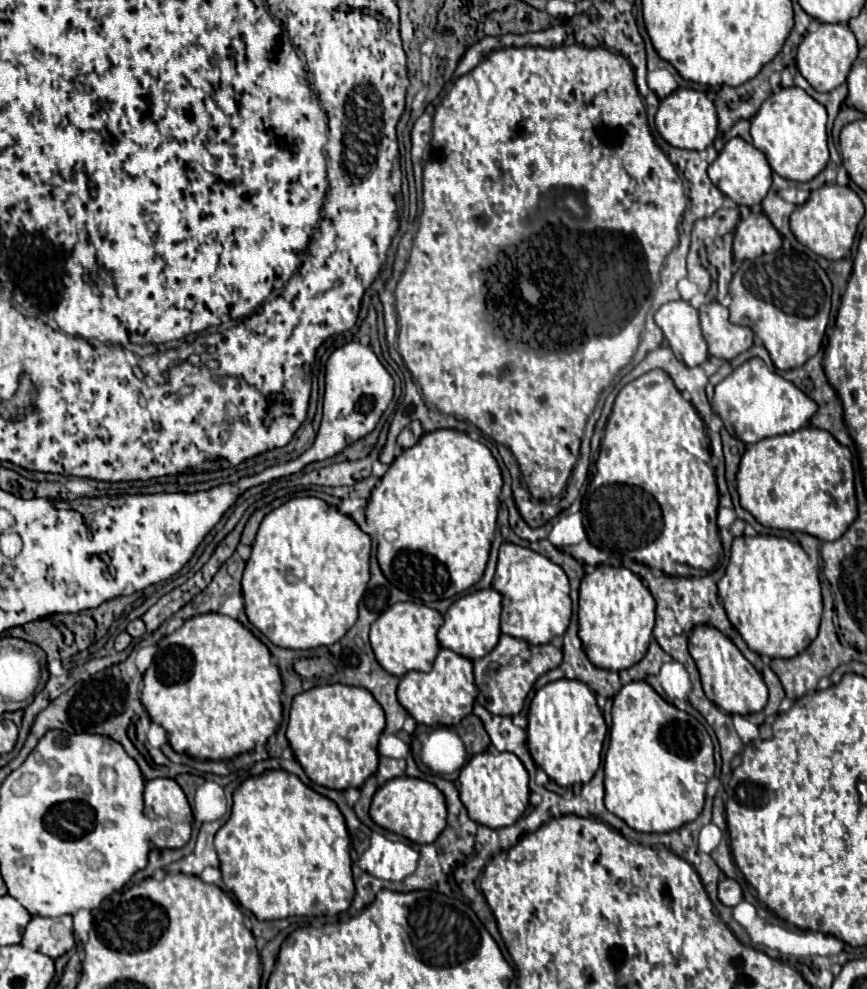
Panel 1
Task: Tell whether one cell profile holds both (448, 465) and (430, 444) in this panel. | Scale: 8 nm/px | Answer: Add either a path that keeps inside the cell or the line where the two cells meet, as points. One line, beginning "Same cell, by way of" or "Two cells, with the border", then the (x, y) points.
Same cell, by way of (440, 461)

